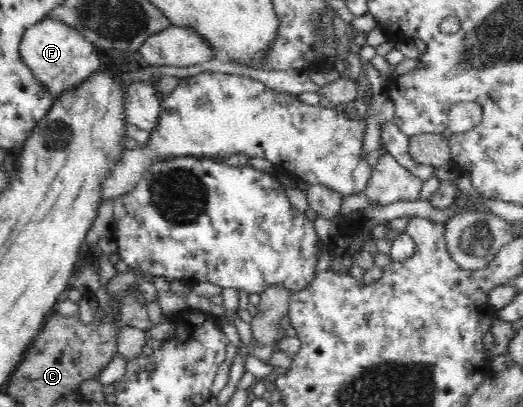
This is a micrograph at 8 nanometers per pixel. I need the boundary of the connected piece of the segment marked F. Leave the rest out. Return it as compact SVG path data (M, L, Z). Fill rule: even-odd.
M47 17L23 34L19 48L23 62L31 69L38 82L56 95L54 99L73 90L96 72L101 64L98 51L84 39L79 30Z

